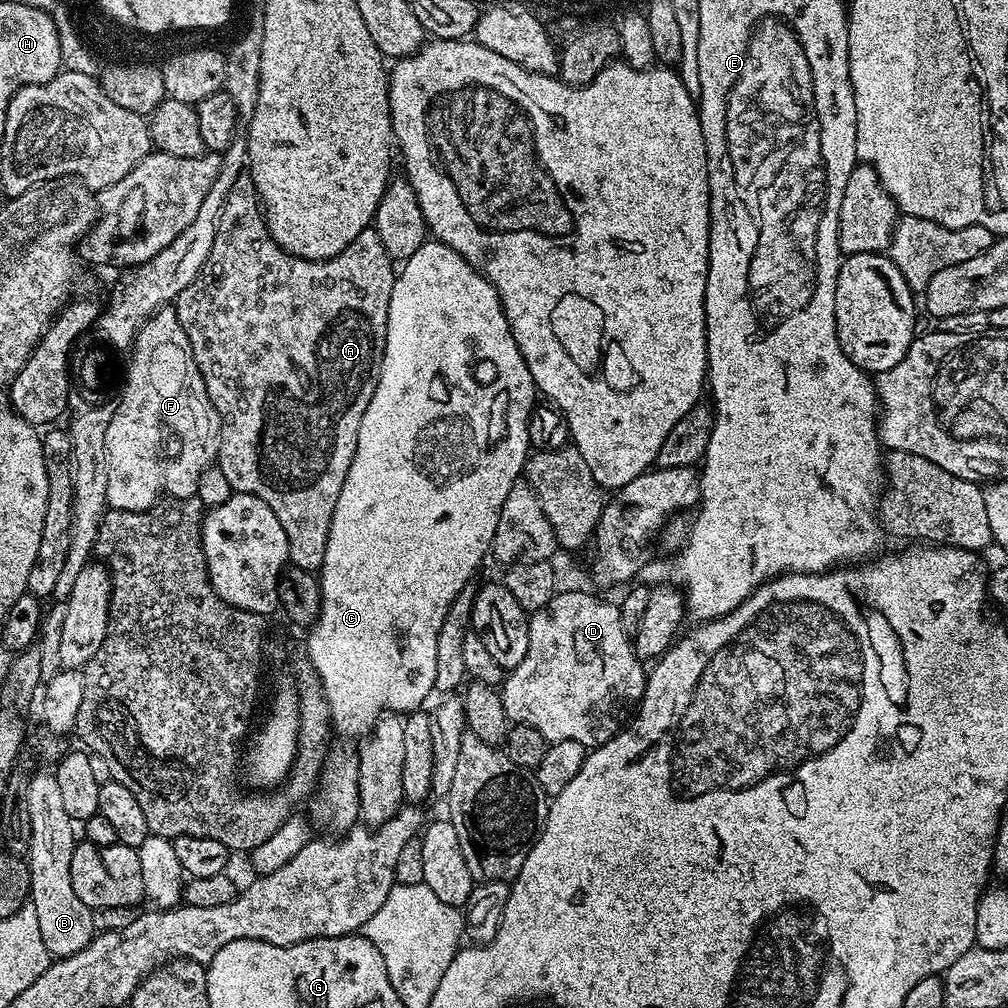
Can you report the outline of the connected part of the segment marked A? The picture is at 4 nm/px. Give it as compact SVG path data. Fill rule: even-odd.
M245 174L238 178L238 182L234 182L234 186L230 186L230 194L226 198L226 206L222 206L220 220L216 223L214 246L210 246L210 254L206 258L202 270L198 270L198 278L194 278L194 282L190 282L190 286L186 286L186 290L182 290L182 294L174 301L176 317L182 326L182 330L186 330L186 338L190 342L190 350L194 354L194 362L206 382L206 390L210 394L210 402L218 410L218 414L220 415L218 467L222 470L222 474L226 474L233 493L245 492L254 498L262 498L262 502L266 502L266 506L270 506L270 510L274 510L274 518L278 518L278 522L282 522L282 530L286 530L288 559L291 567L301 568L307 572L319 573L322 562L324 561L326 538L330 534L330 518L334 514L334 506L338 502L338 494L342 490L342 482L350 470L350 462L354 462L354 450L358 446L358 426L362 422L362 414L366 414L366 406L370 406L370 398L374 394L374 386L380 381L380 363L384 357L386 322L388 321L388 311L390 310L390 294L394 290L394 282L398 275L397 269L395 267L392 269L392 267L394 267L394 261L392 257L389 256L386 246L382 246L382 238L378 238L375 227L372 226L369 226L362 234L358 234L358 238L354 238L354 242L350 242L350 246L346 246L346 250L342 250L337 256L331 256L329 260L303 260L297 256L291 256L289 252L283 252L282 249L272 241L272 235L269 234L268 228L264 224L260 201L256 199L256 187L254 186L254 182L252 181L251 175Z

